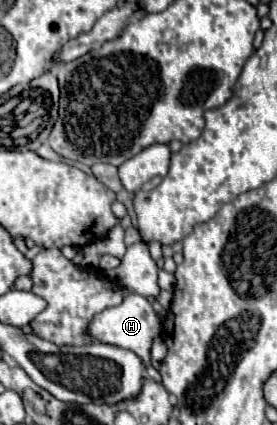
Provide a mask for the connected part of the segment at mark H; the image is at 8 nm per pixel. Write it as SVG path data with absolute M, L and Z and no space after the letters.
M129 294L119 306L113 306L113 308L107 308L103 310L101 314L97 314L93 318L93 322L89 324L89 334L99 340L99 342L105 342L105 344L113 344L113 346L119 346L119 348L127 348L131 352L135 352L137 356L141 356L145 368L147 368L147 377L161 382L161 376L159 372L151 366L151 360L149 360L149 352L151 352L151 344L153 340L161 334L161 320L157 316L157 312L153 310L151 302L139 294Z

